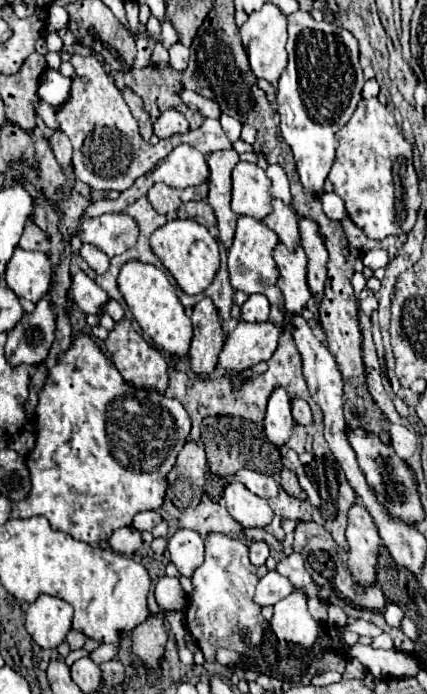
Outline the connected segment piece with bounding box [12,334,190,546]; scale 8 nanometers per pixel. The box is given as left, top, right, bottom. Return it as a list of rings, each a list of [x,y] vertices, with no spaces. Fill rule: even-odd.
[[[80,334],[58,358],[38,396],[36,446],[26,456],[32,488],[24,500],[14,504],[12,518],[44,516],[52,528],[68,532],[74,540],[98,546],[116,528],[130,526],[138,512],[162,506],[168,486],[166,476],[190,434],[190,416],[178,400],[138,390],[124,382],[88,334]]]

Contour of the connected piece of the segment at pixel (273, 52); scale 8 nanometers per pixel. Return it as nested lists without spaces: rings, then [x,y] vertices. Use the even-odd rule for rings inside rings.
[[[266,2],[258,12],[252,12],[240,28],[242,44],[244,44],[244,50],[248,54],[252,72],[258,78],[268,80],[270,84],[276,84],[280,74],[286,68],[286,48],[284,48],[286,46],[286,26],[288,26],[286,14],[276,4]]]

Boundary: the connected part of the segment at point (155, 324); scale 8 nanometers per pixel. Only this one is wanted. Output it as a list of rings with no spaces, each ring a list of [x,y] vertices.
[[[128,260],[118,274],[118,288],[134,316],[140,324],[142,332],[154,340],[154,344],[170,354],[186,354],[192,340],[192,322],[184,314],[184,306],[180,304],[174,286],[168,276],[152,264],[144,264],[140,260]]]

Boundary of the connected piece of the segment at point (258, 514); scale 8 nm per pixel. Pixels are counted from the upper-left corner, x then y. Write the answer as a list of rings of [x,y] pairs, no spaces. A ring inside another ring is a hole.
[[[232,480],[224,490],[224,502],[234,520],[244,528],[264,528],[272,520],[272,510],[268,502],[244,488],[238,480]]]

